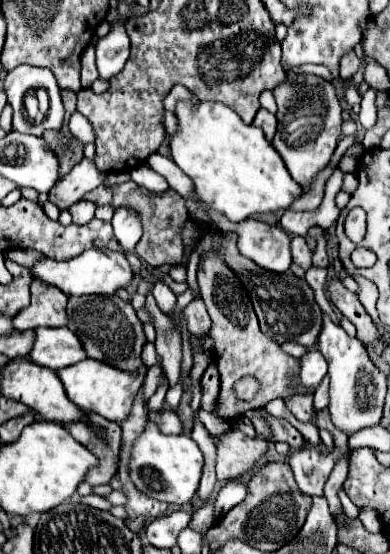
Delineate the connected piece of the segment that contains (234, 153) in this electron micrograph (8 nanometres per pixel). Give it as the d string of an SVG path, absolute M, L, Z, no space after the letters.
M182 101L176 107L176 117L180 131L170 141L174 163L194 181L200 199L206 201L212 209L224 213L230 221L240 223L254 213L274 213L278 209L288 209L294 199L304 193L304 189L290 177L282 157L264 137L264 133L254 125L242 123L242 119L230 107L222 103L200 103L198 109L192 109L190 103Z

